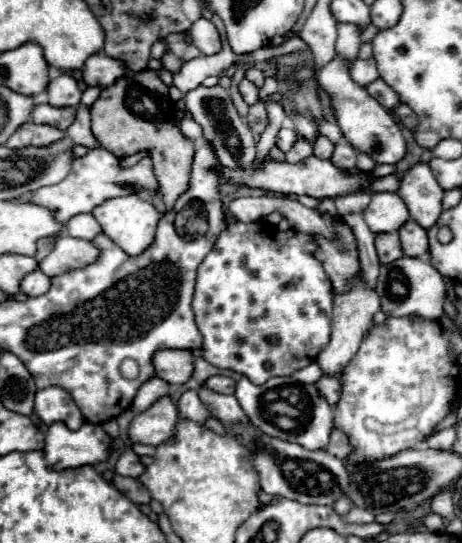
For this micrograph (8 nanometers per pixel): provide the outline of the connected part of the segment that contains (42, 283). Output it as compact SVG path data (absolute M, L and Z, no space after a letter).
M34 270L20 282L20 292L26 296L42 296L50 288L50 278L44 276L44 272Z

